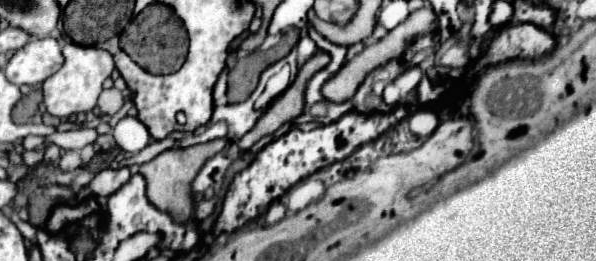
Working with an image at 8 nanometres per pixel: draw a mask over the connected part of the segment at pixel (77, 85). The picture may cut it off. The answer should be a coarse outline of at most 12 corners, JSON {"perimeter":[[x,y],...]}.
{"perimeter":[[66,42],[62,68],[42,84],[58,118],[96,108],[116,68],[102,48]]}

